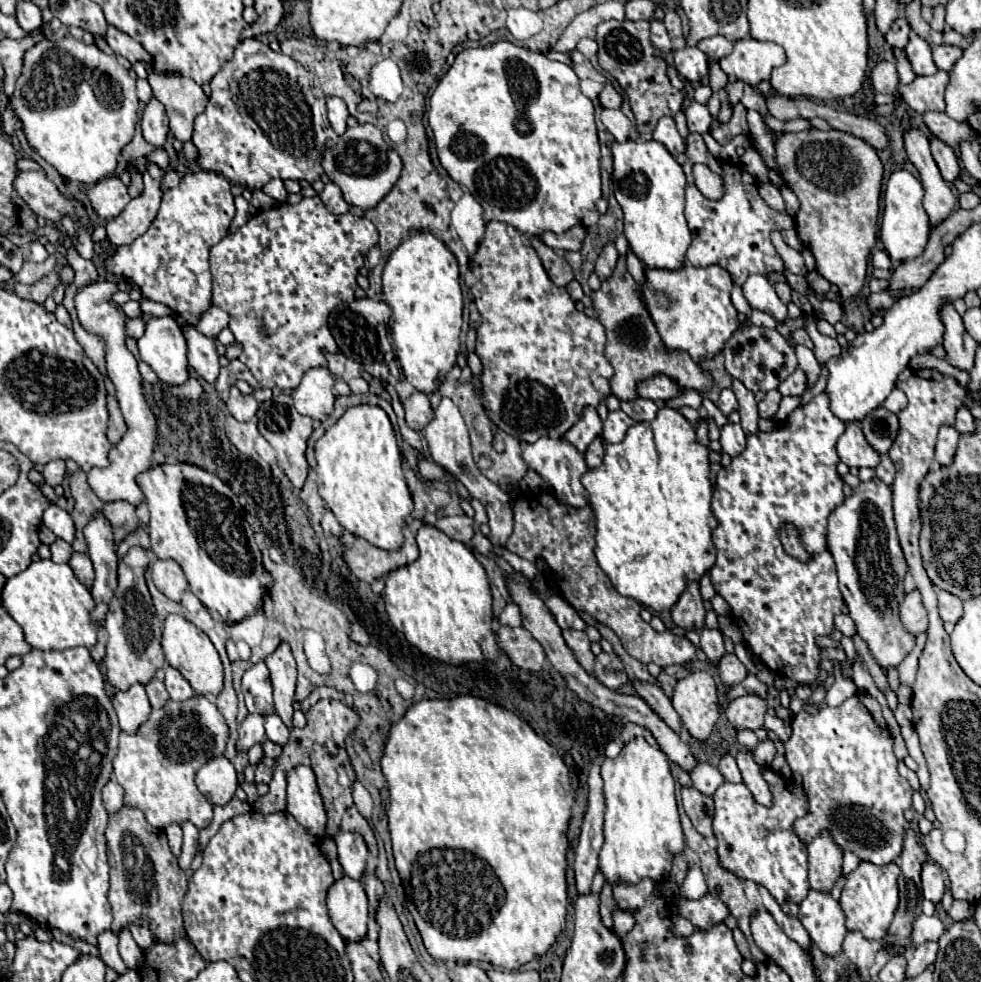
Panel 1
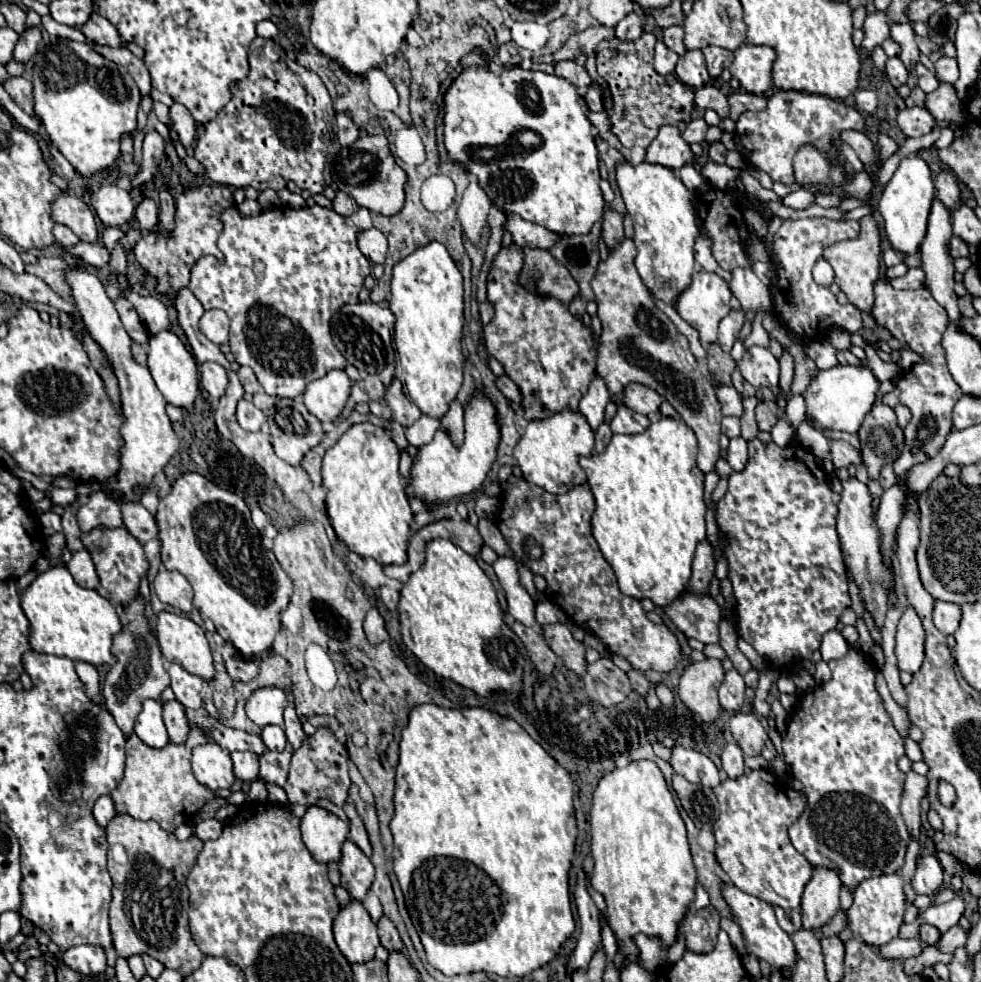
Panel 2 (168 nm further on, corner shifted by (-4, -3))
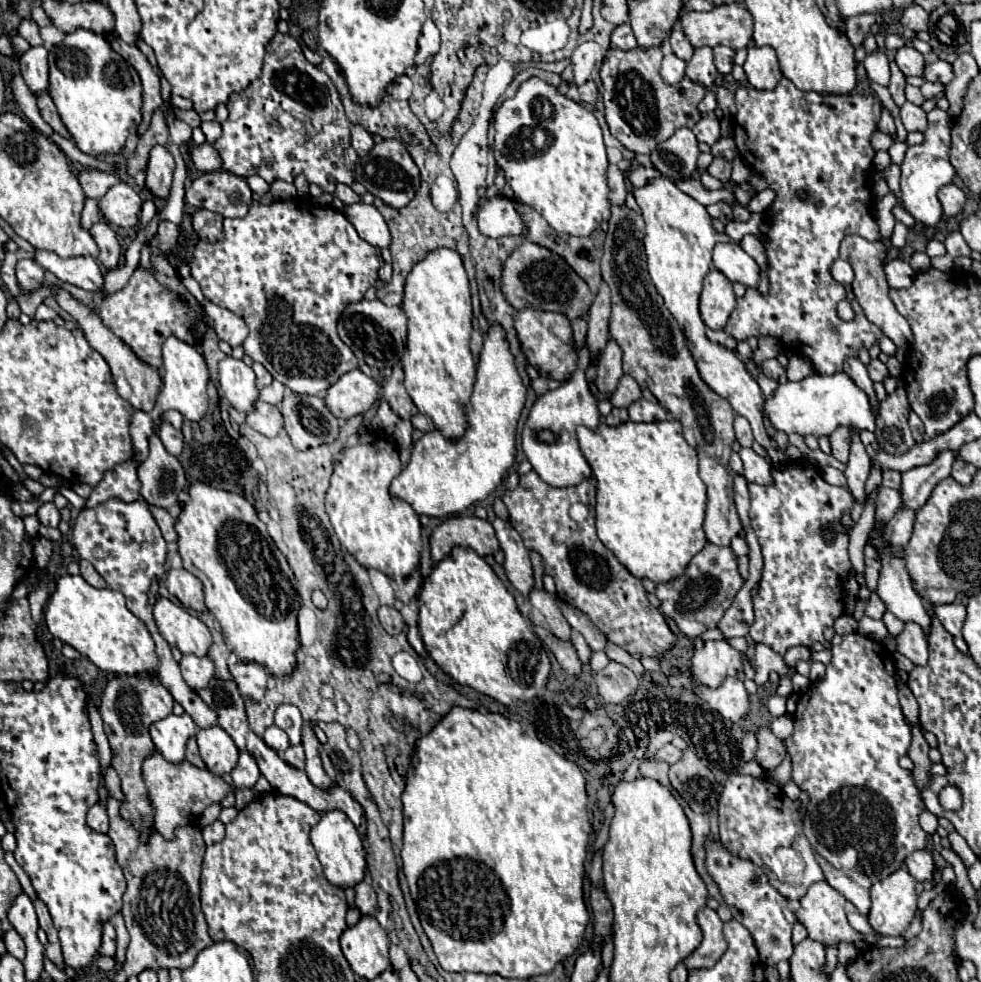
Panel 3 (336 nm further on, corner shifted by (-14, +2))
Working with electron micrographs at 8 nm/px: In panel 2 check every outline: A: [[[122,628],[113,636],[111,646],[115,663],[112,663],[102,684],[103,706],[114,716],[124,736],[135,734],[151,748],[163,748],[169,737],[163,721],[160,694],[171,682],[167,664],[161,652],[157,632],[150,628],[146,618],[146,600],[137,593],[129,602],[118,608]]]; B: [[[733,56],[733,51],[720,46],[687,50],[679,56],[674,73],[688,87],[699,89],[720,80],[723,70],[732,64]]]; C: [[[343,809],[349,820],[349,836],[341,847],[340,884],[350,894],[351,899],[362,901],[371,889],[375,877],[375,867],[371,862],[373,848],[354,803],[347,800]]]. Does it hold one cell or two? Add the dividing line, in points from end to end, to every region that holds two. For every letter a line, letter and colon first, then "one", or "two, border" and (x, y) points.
A: two, border (159, 701), (146, 698), (141, 703), (140, 711), (135, 716), (132, 726), (133, 733)
B: two, border (702, 49), (707, 72), (713, 80)
C: two, border (347, 839), (349, 838), (370, 857)

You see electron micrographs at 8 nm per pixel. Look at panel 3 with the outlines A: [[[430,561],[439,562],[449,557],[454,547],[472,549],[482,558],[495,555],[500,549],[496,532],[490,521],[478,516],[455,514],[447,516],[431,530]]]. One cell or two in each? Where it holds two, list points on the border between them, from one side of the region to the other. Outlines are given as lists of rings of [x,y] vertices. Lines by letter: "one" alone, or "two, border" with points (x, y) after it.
A: one

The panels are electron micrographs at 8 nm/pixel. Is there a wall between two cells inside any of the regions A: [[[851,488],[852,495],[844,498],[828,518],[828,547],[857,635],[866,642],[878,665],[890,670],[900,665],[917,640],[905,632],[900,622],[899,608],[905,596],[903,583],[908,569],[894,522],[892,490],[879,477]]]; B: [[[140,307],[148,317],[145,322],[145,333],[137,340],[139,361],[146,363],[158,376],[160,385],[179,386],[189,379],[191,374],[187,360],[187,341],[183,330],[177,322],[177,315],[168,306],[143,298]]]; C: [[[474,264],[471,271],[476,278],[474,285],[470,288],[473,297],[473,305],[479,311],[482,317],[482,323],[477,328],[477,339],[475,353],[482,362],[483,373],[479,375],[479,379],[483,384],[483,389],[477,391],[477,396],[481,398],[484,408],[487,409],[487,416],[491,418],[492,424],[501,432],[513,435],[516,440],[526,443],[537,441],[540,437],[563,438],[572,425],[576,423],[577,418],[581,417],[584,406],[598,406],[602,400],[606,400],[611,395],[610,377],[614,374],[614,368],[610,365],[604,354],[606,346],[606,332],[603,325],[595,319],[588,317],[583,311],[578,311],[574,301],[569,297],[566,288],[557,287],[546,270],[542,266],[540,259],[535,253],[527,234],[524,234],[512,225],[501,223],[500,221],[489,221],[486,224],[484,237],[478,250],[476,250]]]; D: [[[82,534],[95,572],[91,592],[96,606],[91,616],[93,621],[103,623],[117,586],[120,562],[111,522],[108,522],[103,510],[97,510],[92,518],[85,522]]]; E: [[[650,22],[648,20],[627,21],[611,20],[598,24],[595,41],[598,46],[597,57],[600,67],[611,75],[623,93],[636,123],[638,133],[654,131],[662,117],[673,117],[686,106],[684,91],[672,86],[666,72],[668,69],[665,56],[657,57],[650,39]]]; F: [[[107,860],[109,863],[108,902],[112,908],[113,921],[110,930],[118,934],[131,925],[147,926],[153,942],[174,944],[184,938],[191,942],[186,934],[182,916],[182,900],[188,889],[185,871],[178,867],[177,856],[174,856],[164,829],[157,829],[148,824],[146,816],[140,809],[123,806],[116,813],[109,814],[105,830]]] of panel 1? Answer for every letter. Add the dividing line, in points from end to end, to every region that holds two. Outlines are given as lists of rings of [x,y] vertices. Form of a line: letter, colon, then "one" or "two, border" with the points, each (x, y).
A: one
B: two, border (148, 317), (153, 315), (169, 315), (175, 320)
C: one
D: one
E: one
F: one

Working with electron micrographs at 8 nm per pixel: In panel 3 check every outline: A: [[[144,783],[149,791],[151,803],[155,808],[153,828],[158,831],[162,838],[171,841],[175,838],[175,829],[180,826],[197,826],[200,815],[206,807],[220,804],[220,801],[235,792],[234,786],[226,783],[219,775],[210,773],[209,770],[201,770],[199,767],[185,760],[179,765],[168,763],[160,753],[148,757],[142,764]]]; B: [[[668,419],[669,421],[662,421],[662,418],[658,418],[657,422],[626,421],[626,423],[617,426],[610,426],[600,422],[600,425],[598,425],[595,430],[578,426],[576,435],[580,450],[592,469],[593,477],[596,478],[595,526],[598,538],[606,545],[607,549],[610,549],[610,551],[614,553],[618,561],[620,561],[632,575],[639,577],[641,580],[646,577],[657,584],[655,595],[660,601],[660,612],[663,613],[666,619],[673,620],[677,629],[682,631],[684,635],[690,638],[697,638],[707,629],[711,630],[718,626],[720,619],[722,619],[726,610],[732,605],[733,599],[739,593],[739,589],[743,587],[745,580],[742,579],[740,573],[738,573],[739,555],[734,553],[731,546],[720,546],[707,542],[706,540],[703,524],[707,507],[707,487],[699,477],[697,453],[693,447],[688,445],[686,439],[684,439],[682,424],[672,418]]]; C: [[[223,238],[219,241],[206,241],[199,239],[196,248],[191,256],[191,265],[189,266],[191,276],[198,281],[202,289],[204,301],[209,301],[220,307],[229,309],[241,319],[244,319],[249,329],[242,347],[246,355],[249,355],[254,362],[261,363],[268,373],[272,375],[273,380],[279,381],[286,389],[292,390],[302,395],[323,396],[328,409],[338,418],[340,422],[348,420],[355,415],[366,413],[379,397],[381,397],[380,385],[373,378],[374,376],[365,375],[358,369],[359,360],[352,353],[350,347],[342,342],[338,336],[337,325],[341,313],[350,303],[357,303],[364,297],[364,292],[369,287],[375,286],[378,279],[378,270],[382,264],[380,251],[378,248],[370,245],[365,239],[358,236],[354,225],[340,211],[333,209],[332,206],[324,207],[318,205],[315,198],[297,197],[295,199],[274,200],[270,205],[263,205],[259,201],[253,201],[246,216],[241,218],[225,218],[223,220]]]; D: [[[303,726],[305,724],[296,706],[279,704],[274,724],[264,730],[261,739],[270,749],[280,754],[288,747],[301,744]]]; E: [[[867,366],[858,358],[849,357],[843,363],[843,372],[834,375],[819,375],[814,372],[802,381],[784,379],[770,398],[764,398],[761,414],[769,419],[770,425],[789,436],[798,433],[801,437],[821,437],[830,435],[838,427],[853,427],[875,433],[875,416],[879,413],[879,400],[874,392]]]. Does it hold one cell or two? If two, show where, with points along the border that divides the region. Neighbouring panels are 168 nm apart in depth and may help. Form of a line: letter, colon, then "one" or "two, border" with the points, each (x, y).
A: one
B: two, border (707, 542), (687, 563), (680, 574), (664, 582), (656, 583)
C: two, border (357, 368), (342, 374), (323, 395)
D: two, border (274, 724), (285, 733), (291, 745)
E: two, border (843, 372), (865, 393), (870, 409), (875, 415)

